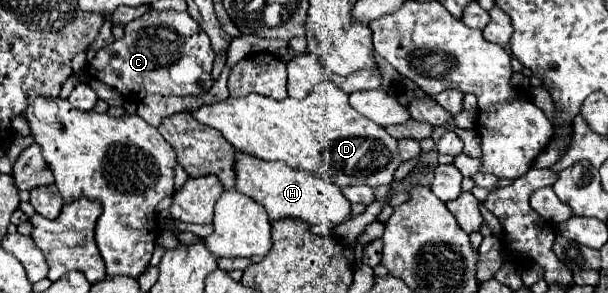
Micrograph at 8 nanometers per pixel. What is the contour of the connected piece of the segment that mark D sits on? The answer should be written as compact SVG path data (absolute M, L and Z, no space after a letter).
M321 81L305 99L287 97L283 101L277 101L271 97L263 97L259 93L251 93L247 97L229 97L213 105L203 105L189 113L199 123L217 129L237 151L265 161L285 161L291 169L309 171L319 177L327 177L327 181L335 183L337 187L389 185L393 181L395 169L401 165L397 141L391 135L387 135L383 127L375 125L371 119L357 113L349 105L349 95L341 91L333 81Z

